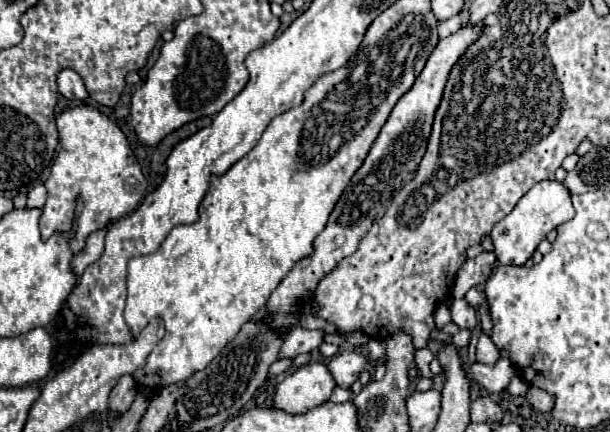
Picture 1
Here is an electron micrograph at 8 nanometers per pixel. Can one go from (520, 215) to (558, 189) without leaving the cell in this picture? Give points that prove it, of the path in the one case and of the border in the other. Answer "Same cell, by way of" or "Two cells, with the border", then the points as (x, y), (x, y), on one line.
Same cell, by way of (538, 211)

